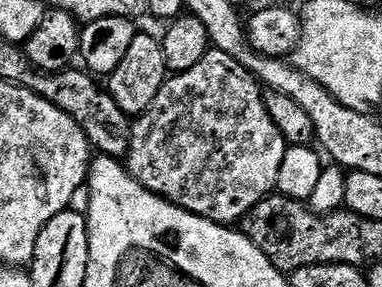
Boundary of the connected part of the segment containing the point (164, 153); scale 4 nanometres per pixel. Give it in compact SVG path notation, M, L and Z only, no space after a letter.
M212 48L206 52L196 66L191 66L190 70L176 75L169 75L162 86L162 90L158 90L158 98L154 98L154 102L150 102L150 106L142 115L135 117L134 123L128 132L126 167L129 175L139 182L143 188L153 192L155 196L169 200L171 204L177 204L182 210L186 210L190 214L213 220L215 224L239 225L266 197L273 195L277 191L276 183L278 182L278 174L286 149L278 126L274 126L274 118L270 118L270 114L266 110L264 97L261 85L252 73L246 71L234 58L230 58L230 54Z

